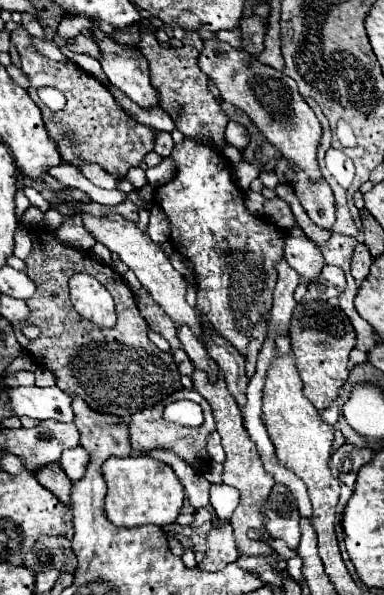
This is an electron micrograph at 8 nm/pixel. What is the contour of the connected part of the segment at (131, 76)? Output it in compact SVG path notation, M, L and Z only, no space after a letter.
M94 28L94 38L102 50L100 64L110 84L146 110L160 108L160 94L150 82L146 58L142 58L142 54L132 46L120 46L112 42L110 36L98 28Z

